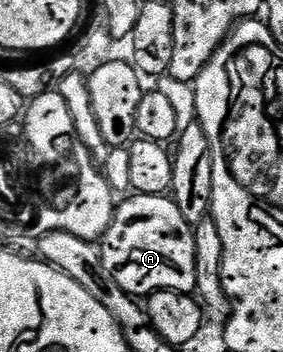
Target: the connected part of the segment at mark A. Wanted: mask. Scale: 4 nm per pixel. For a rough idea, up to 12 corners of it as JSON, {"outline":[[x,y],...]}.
{"outline":[[130,194],[100,241],[131,298],[196,289],[194,228]]}

